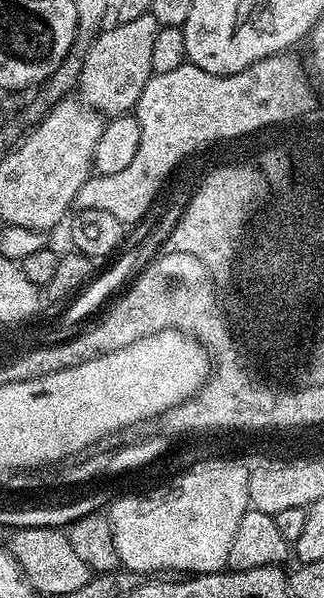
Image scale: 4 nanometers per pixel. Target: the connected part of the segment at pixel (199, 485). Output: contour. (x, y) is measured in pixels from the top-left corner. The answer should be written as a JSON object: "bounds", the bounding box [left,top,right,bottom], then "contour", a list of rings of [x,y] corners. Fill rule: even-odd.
{"bounds":[106,458,249,574],"contour":[[[219,458],[219,460],[200,460],[197,464],[190,465],[181,476],[174,477],[169,484],[164,484],[161,488],[146,493],[145,496],[120,496],[116,501],[112,500],[107,505],[106,515],[114,538],[114,550],[118,550],[121,565],[129,568],[131,572],[143,572],[145,574],[151,574],[151,572],[164,572],[160,574],[203,574],[206,572],[222,572],[228,568],[230,546],[234,543],[234,533],[238,531],[238,522],[242,522],[242,514],[246,514],[249,507],[247,492],[245,491],[245,472],[242,471],[241,467],[229,464],[226,458]]]}

